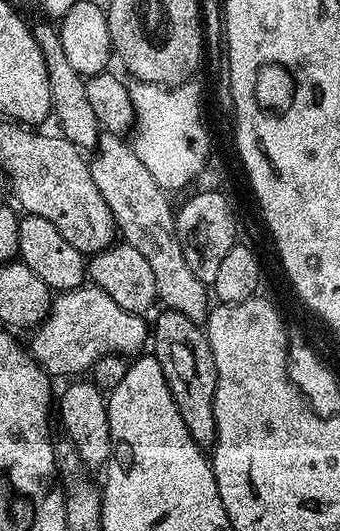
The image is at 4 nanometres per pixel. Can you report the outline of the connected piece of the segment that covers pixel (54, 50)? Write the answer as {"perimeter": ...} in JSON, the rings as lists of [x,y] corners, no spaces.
{"perimeter":[[[39,20],[43,22],[34,23],[33,33],[37,44],[41,48],[41,56],[45,58],[45,68],[49,74],[49,96],[51,97],[51,109],[53,111],[54,121],[59,121],[57,127],[58,133],[62,137],[71,141],[80,152],[94,151],[95,147],[99,145],[99,136],[101,127],[97,120],[97,112],[93,112],[93,104],[89,104],[89,96],[85,93],[87,83],[84,75],[77,72],[77,68],[73,68],[73,64],[69,64],[69,60],[65,57],[65,48],[61,46],[59,39],[59,31],[50,21]]]}

